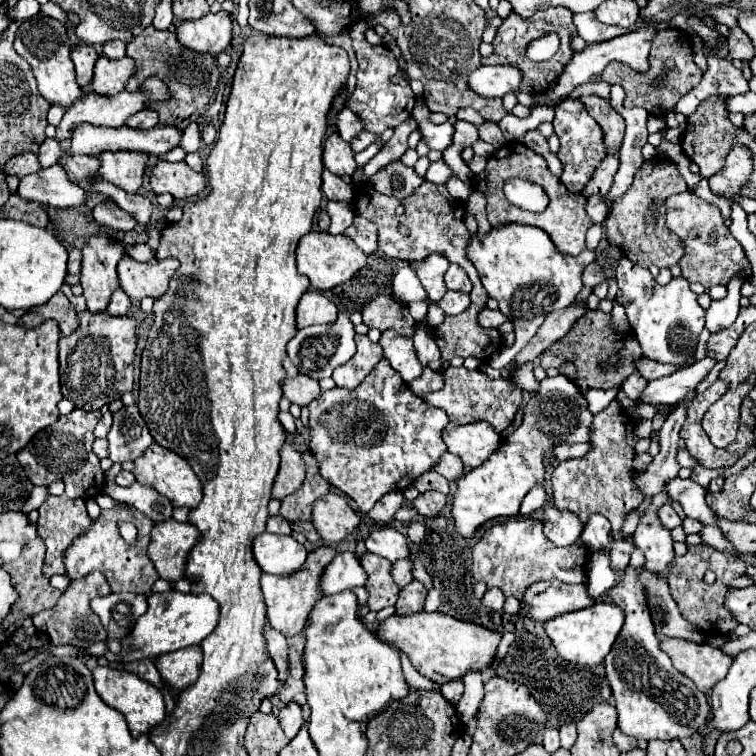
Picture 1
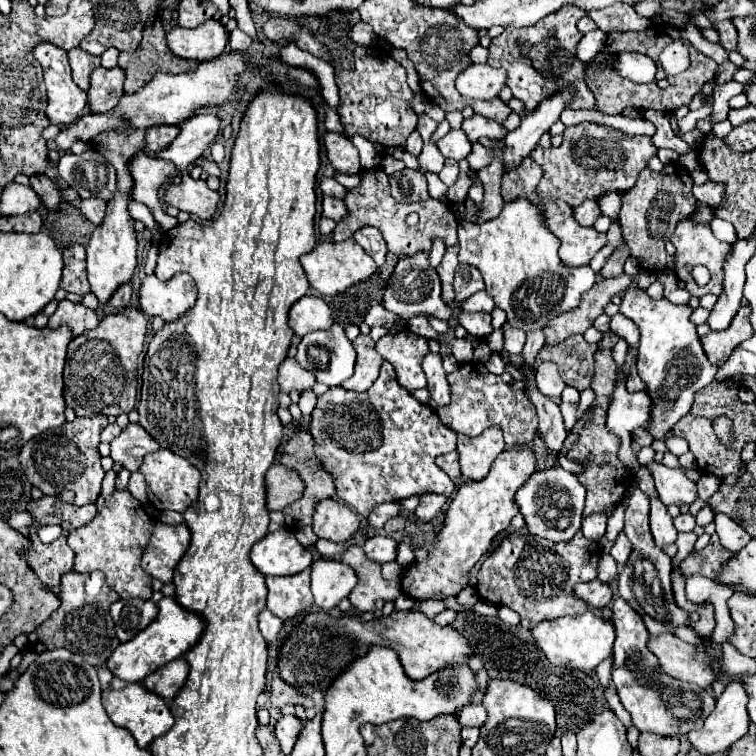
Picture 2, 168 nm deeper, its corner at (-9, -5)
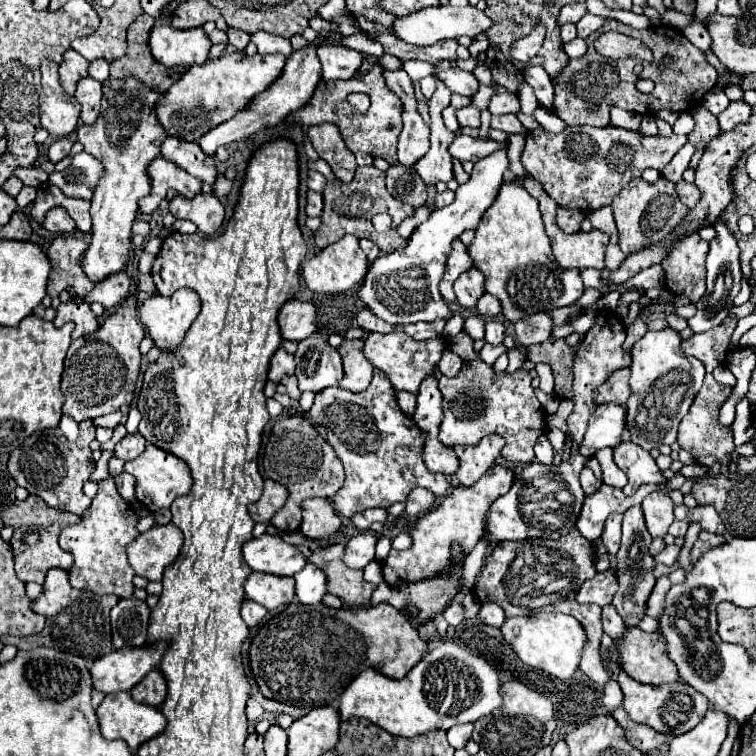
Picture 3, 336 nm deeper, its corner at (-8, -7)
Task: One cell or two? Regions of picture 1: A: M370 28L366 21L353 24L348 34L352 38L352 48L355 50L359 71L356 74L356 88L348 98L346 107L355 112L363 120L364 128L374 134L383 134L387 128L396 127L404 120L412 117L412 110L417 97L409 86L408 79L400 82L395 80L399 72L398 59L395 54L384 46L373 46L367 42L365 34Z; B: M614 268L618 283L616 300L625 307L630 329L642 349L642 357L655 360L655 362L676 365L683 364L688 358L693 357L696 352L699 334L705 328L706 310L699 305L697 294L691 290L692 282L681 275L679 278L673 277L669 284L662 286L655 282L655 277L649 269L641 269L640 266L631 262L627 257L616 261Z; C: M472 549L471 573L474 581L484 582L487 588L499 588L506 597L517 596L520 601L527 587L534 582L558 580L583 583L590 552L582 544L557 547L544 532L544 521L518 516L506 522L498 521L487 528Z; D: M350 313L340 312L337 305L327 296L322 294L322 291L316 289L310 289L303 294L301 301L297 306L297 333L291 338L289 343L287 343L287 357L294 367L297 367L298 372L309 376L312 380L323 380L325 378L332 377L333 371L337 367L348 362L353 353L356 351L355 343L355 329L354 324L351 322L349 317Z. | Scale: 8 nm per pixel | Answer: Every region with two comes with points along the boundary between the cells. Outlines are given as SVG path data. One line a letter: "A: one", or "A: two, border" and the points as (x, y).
A: one
B: one
C: one
D: two, border (340, 312), (331, 323), (312, 324), (298, 329)

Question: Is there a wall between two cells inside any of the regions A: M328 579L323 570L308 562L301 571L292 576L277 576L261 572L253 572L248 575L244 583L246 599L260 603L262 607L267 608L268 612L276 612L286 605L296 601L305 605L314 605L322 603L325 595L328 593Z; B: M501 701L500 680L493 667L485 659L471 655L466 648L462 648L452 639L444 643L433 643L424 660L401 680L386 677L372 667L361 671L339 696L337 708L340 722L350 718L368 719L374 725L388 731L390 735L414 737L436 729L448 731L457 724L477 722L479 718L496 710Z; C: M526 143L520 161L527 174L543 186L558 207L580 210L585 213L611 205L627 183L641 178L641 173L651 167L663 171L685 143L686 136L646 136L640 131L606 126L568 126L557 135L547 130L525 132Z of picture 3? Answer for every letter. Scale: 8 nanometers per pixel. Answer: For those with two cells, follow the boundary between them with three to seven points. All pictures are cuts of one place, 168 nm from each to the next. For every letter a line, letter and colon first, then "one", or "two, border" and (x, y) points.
A: two, border (292, 575), (295, 583), (294, 593), (297, 600)
B: one
C: one

